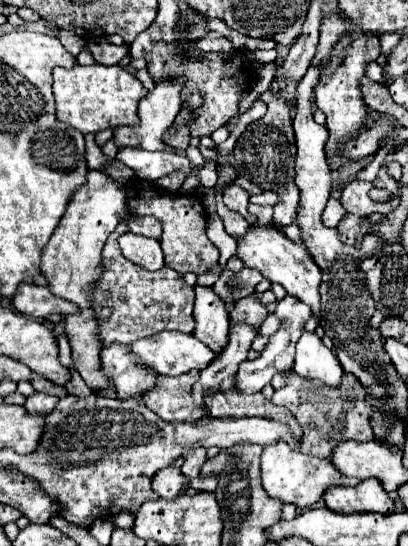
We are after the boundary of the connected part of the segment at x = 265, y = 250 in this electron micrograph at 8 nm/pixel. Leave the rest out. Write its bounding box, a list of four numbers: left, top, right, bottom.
[238,224,322,316]

